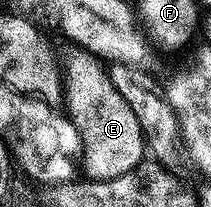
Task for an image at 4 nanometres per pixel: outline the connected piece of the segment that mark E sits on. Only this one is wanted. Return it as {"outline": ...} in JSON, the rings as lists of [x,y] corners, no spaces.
{"outline":[[[76,45],[71,49],[61,59],[63,103],[66,116],[80,134],[82,174],[88,180],[121,177],[145,158],[145,136],[137,121],[137,113],[133,113],[129,101],[117,93],[117,85],[113,85],[108,68],[98,56]]]}

